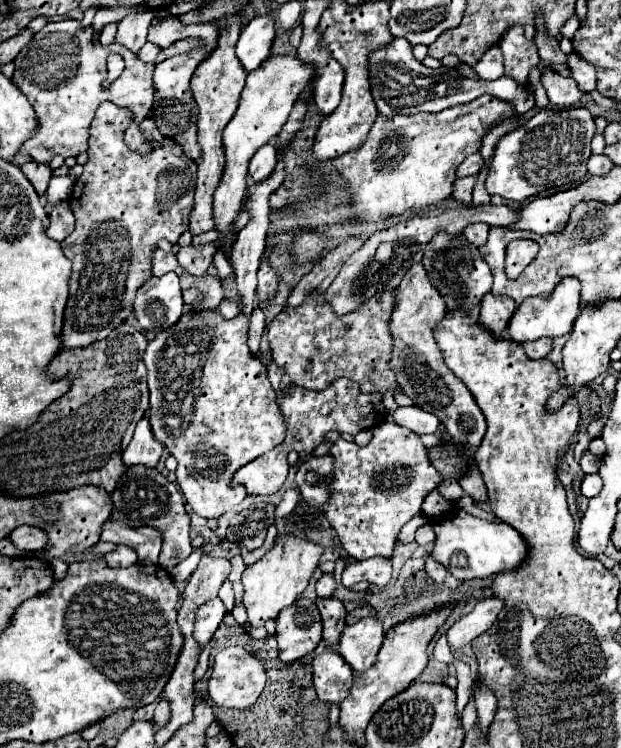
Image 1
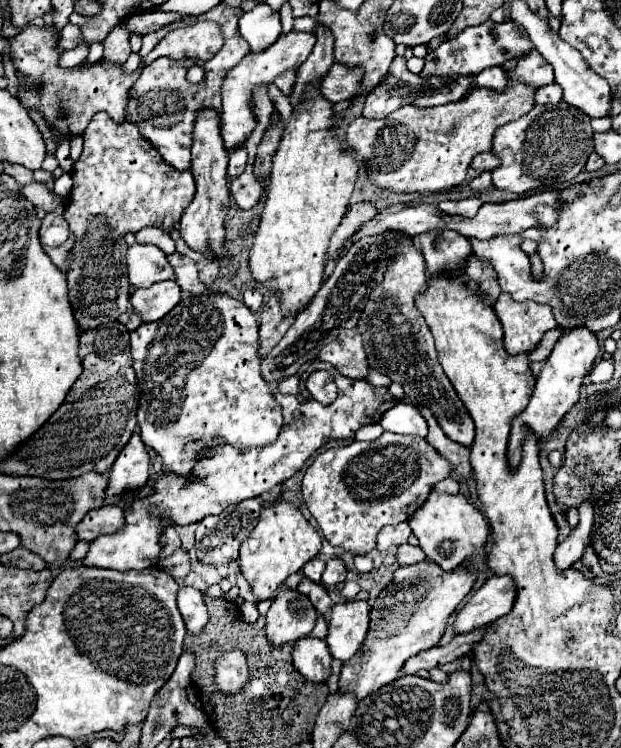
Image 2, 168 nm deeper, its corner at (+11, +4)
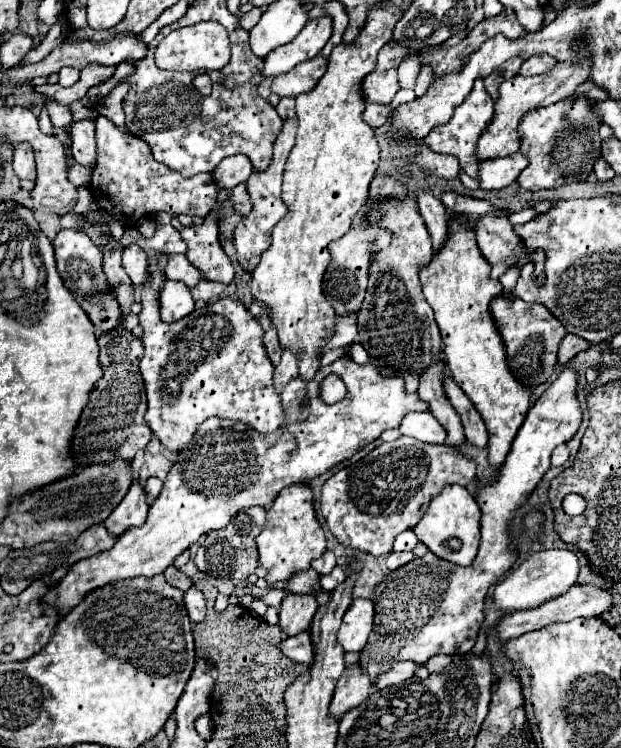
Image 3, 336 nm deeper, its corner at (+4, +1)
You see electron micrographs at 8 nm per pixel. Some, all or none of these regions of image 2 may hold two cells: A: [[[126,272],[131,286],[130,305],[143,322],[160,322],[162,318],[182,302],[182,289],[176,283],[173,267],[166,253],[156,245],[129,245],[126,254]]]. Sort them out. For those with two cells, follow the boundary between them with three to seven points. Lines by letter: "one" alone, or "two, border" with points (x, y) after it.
A: two, border (173, 280), (161, 280), (146, 287), (134, 287), (131, 289)

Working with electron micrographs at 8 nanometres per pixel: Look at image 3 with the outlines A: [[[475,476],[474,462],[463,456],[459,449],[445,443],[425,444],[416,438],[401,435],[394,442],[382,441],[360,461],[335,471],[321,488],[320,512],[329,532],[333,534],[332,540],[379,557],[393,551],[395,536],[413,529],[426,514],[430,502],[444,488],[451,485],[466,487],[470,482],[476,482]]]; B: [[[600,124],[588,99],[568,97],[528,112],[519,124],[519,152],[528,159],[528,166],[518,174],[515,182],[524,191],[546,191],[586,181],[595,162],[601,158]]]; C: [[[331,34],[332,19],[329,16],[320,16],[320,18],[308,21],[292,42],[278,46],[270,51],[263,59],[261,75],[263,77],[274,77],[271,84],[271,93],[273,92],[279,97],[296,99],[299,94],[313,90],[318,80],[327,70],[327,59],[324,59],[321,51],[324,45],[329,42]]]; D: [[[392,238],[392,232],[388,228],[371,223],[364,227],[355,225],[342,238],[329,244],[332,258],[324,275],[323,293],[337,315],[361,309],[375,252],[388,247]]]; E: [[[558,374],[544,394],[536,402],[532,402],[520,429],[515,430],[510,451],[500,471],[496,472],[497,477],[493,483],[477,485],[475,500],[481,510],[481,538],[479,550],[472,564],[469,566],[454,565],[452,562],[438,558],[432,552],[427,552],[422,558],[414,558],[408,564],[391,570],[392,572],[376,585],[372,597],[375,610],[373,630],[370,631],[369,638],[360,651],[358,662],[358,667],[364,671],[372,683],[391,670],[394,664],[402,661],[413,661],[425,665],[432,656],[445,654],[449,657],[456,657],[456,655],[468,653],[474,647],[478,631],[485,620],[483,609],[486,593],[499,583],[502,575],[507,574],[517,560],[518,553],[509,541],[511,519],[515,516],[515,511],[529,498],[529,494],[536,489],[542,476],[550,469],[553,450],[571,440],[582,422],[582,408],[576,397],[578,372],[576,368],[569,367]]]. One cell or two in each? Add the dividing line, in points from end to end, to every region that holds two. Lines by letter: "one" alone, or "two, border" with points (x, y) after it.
A: one
B: one
C: two, border (320, 53), (300, 61), (288, 71), (274, 77)
D: one
E: one

